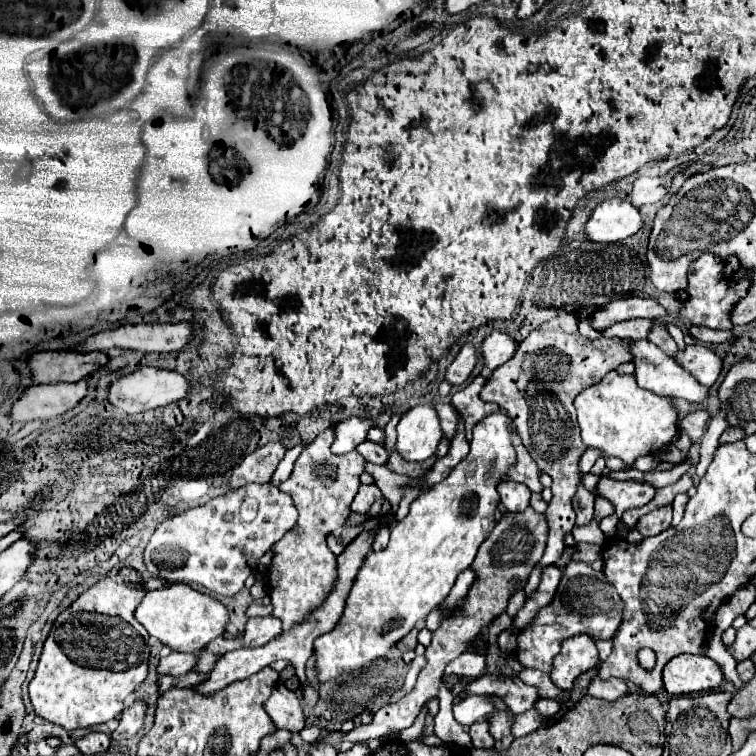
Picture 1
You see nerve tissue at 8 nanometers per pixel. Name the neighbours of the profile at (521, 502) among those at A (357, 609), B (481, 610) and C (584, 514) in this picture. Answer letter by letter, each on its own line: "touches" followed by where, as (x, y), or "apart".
A: touches (497, 491)
B: touches (516, 512)
C: apart

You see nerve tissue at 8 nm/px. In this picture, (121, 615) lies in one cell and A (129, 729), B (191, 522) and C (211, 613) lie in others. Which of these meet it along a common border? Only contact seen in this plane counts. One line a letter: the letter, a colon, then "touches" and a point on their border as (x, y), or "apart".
A: touches (122, 711)
B: touches (159, 576)
C: touches (139, 604)

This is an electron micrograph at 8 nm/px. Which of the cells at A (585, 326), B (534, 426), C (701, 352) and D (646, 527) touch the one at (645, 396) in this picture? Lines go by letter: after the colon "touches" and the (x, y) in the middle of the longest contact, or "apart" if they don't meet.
A: apart
B: touches (575, 408)
C: apart
D: apart

